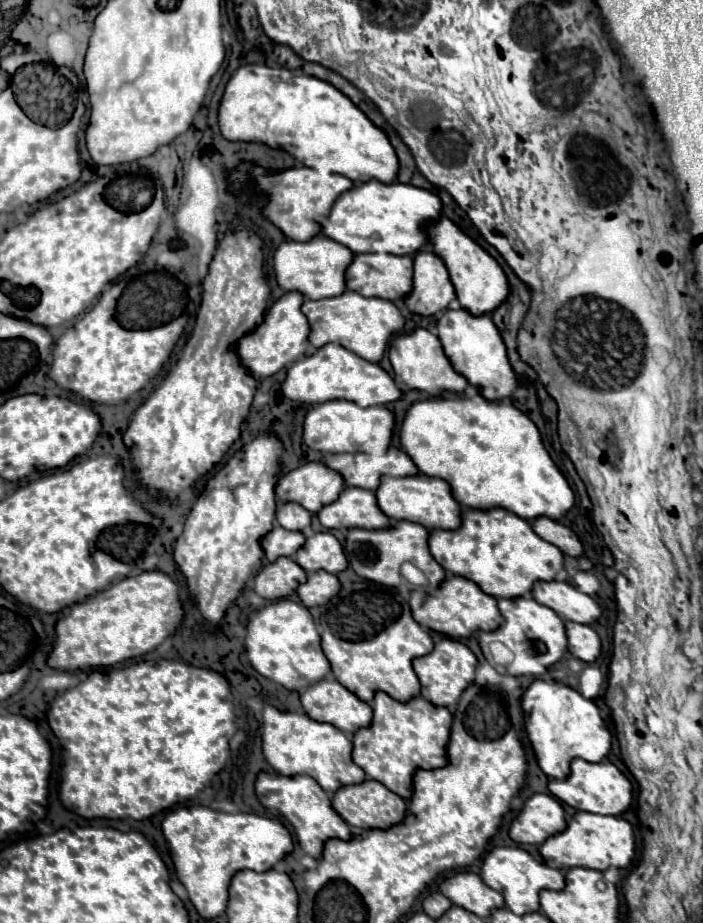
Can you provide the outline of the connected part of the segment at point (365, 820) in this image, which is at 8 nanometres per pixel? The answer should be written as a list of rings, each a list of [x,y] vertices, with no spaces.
[[[367,779],[365,783],[359,783],[359,785],[341,787],[333,795],[331,803],[333,803],[335,811],[349,825],[359,827],[359,829],[389,829],[389,827],[401,823],[405,819],[405,813],[407,813],[407,803],[399,795],[395,795],[393,791],[389,791],[379,781],[371,781],[371,779]]]

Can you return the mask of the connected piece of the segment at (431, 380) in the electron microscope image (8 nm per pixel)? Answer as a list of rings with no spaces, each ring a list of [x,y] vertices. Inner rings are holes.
[[[417,329],[411,335],[403,335],[397,337],[389,349],[389,359],[391,359],[391,367],[395,371],[397,377],[401,377],[401,381],[409,387],[409,389],[417,389],[423,393],[429,393],[431,397],[439,397],[443,393],[457,393],[463,395],[465,387],[467,387],[467,379],[461,377],[449,363],[449,359],[443,353],[441,341],[429,333],[427,329]]]

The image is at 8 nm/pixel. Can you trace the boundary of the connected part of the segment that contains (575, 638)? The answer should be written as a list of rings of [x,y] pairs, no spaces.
[[[565,621],[567,639],[569,639],[569,651],[573,657],[593,663],[601,653],[601,641],[599,635],[589,627],[573,621]]]

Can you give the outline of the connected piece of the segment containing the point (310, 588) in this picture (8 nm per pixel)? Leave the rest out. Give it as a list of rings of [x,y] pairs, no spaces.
[[[315,571],[307,575],[307,581],[297,589],[297,593],[305,607],[317,607],[317,605],[325,605],[333,595],[337,595],[339,589],[341,583],[333,573]]]

